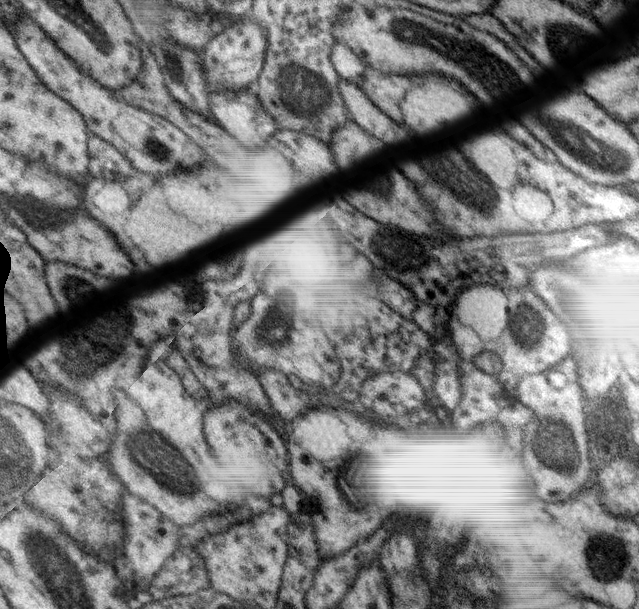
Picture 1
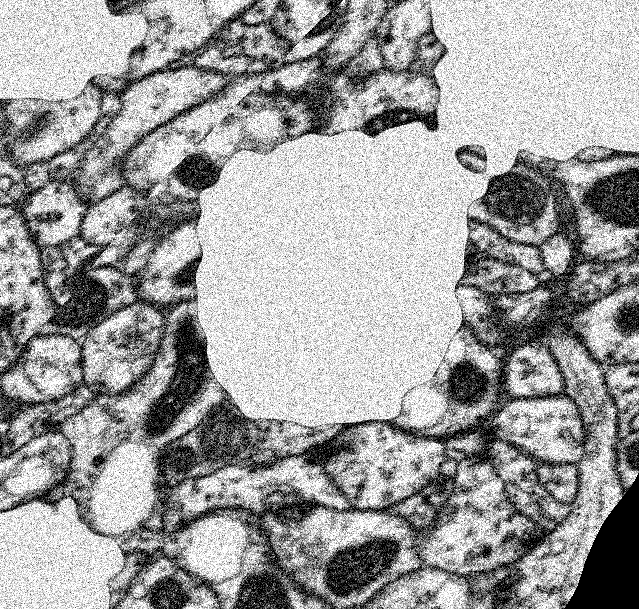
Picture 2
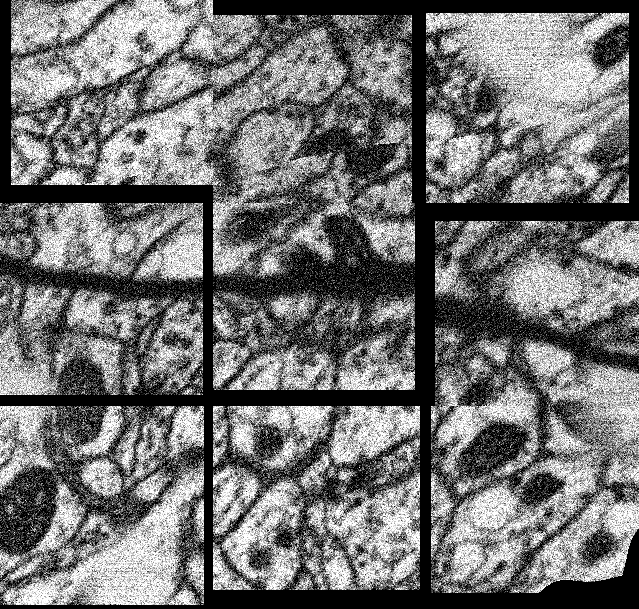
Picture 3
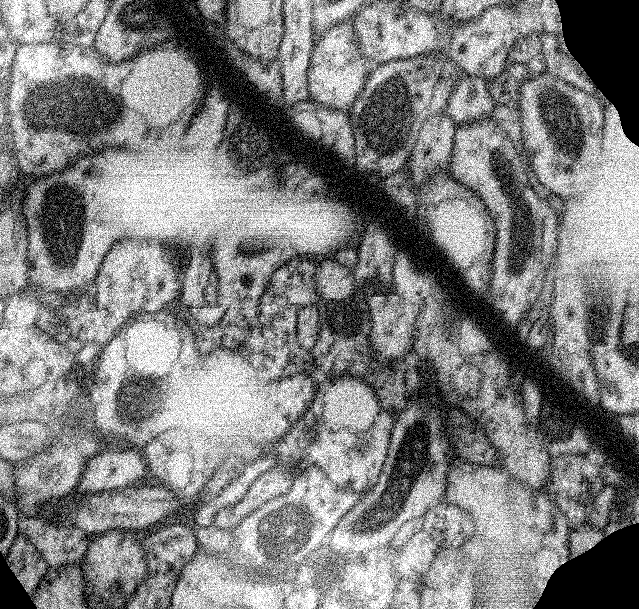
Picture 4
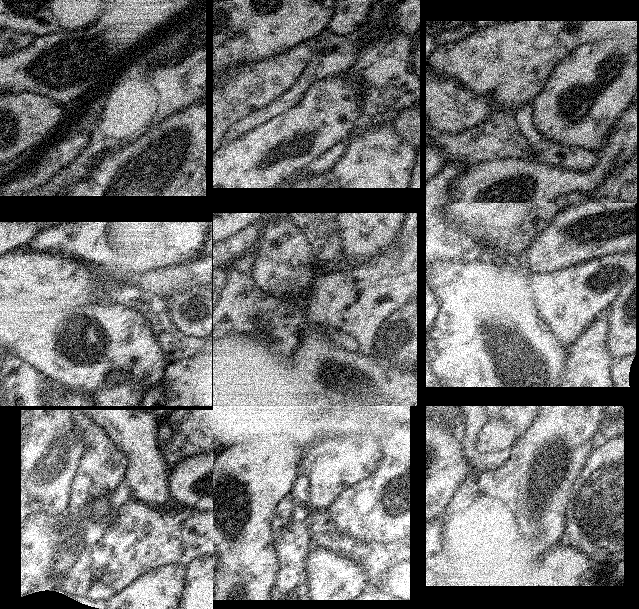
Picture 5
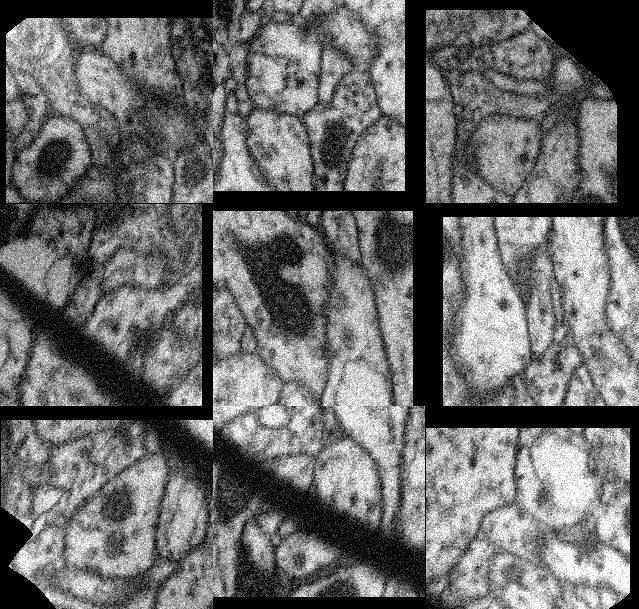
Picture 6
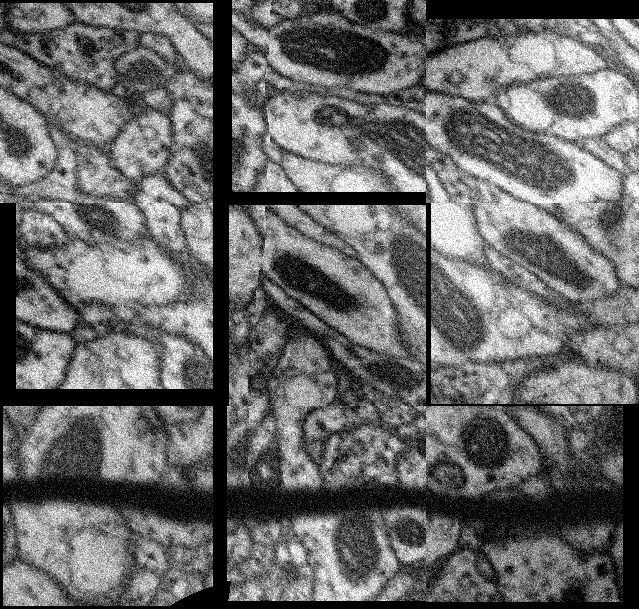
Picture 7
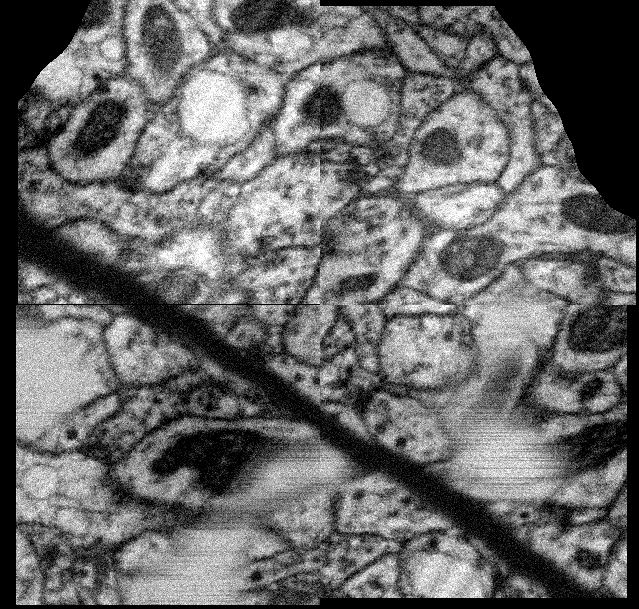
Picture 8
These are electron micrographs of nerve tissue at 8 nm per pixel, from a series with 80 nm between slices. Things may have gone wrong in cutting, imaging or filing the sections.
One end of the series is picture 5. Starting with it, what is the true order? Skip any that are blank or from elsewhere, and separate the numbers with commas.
5, 7, 1, 4, 2, 3, 6, 8

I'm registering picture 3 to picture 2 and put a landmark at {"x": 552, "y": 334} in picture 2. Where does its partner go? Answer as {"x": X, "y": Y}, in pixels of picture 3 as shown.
{"x": 175, "y": 515}

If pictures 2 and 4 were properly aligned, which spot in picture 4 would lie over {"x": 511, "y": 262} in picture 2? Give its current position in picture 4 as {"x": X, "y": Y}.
{"x": 231, "y": 493}

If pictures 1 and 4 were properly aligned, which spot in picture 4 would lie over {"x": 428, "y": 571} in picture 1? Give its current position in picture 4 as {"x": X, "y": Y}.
{"x": 97, "y": 516}

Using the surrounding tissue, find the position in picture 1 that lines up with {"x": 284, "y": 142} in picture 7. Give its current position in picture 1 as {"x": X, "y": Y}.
{"x": 357, "y": 52}

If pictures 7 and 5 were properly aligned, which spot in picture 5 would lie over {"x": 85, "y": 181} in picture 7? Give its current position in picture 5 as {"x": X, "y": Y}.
{"x": 506, "y": 134}

